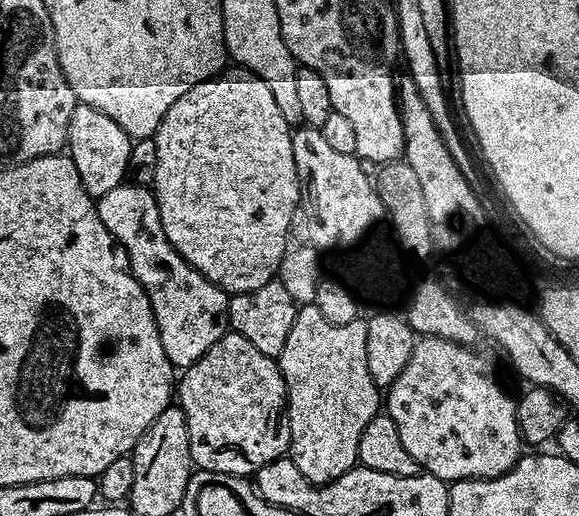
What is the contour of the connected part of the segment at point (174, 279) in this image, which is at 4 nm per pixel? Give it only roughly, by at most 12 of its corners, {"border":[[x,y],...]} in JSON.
{"border":[[149,186],[96,202],[176,369],[227,334],[227,292],[164,233]]}

